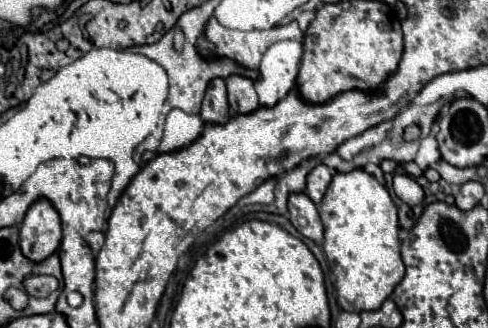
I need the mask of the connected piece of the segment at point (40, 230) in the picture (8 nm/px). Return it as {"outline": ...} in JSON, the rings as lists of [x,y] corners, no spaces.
{"outline":[[[38,198],[20,224],[22,254],[34,262],[42,262],[58,250],[60,240],[62,226],[56,208],[46,198]]]}

